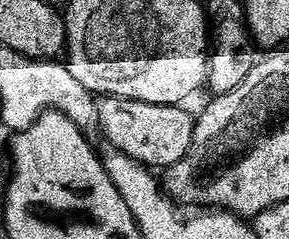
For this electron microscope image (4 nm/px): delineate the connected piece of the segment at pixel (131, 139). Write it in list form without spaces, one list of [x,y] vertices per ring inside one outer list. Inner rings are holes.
[[[117,96],[101,99],[99,131],[104,131],[111,147],[136,160],[149,170],[173,168],[192,148],[196,116],[187,112],[187,107],[171,104],[147,104],[137,100],[123,100]]]

